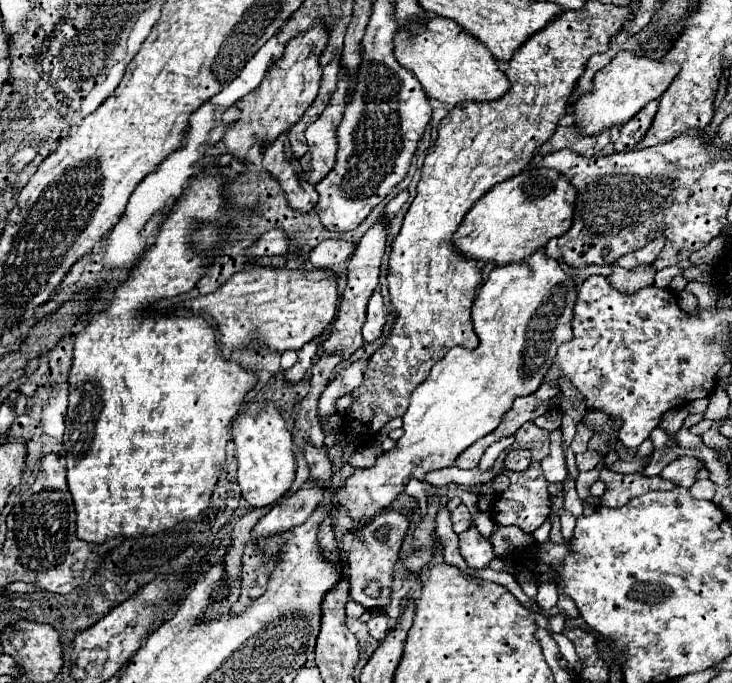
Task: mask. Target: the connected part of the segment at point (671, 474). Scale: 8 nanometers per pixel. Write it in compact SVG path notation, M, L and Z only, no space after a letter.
M680 456L678 460L670 462L664 470L662 470L662 478L674 482L680 488L690 488L696 480L696 472L700 470L700 464L696 458L688 458L688 456Z

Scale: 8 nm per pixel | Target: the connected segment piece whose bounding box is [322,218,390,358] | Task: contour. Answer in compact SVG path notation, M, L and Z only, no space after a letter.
M378 218L376 224L362 236L362 240L358 242L354 254L350 256L348 262L348 284L344 288L342 294L342 302L340 302L340 312L338 318L334 322L334 328L330 330L328 338L324 340L324 352L340 352L344 358L348 358L354 350L358 350L364 344L364 338L360 334L360 326L364 324L364 306L368 302L368 294L372 294L372 290L376 290L378 286L378 274L380 274L380 260L384 256L384 248L386 248L386 236L388 236L388 220L386 218Z

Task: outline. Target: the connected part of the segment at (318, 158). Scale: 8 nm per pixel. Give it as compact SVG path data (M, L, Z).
M340 66L336 92L332 94L328 106L318 116L318 120L306 128L308 152L300 158L300 162L304 178L308 178L308 182L312 184L320 182L320 178L324 178L324 174L328 174L328 170L334 166L338 150L336 122L340 122L340 114L344 112L346 96L348 96L348 72Z

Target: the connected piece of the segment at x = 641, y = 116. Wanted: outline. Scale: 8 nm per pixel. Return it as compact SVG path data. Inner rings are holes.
M658 100L648 102L648 104L634 116L634 120L638 122L638 126L648 126L650 120L654 118L654 114L656 114L656 108L658 108Z

